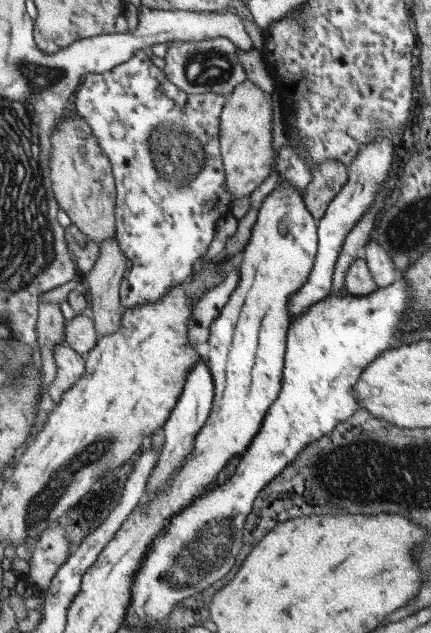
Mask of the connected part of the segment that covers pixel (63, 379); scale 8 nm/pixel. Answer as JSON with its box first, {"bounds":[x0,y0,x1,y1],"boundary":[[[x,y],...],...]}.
{"bounds":[47,343,86,403],"boundary":[[[65,343],[54,346],[54,360],[57,372],[54,381],[48,385],[47,393],[55,403],[60,403],[62,394],[70,389],[86,370],[86,363],[80,354]]]}

